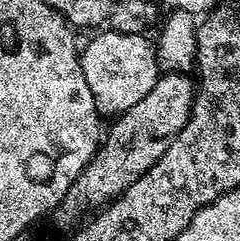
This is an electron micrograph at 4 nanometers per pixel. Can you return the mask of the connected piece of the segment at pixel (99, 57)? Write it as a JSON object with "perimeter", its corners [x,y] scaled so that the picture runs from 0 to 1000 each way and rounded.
{"perimeter":[[[425,120],[379,145],[392,149],[350,178],[333,212],[350,336],[367,336],[367,369],[383,369],[413,465],[429,481],[488,485],[550,452],[567,419],[617,402],[633,353],[650,353],[667,307],[658,220],[646,183],[629,166],[621,178],[592,137],[554,145]]]}

